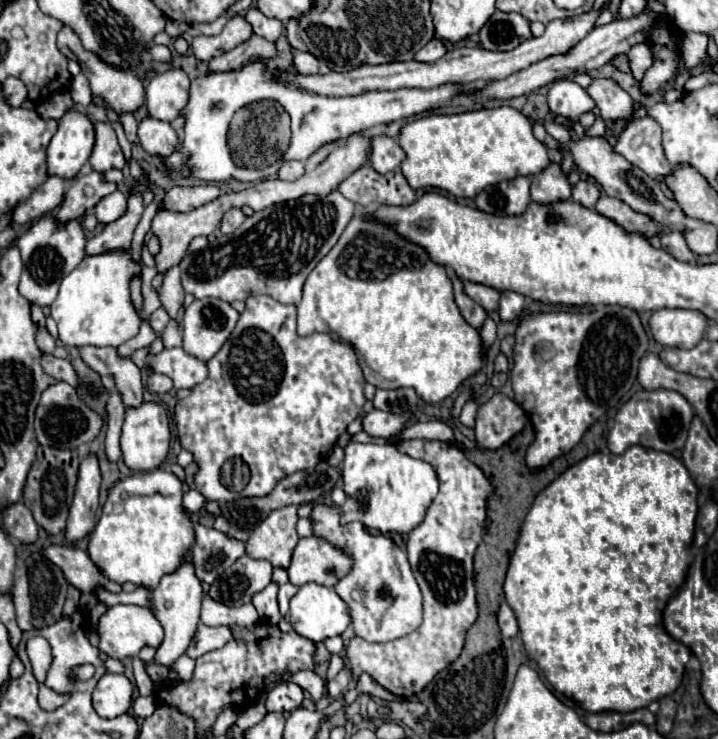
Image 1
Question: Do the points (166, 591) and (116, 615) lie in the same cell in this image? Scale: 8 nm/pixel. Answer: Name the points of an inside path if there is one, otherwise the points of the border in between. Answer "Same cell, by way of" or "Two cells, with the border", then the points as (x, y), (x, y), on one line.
Two cells, with the border (108, 607), (117, 604), (132, 604), (149, 608), (155, 615), (155, 618), (159, 620), (164, 630), (163, 641), (158, 647)

